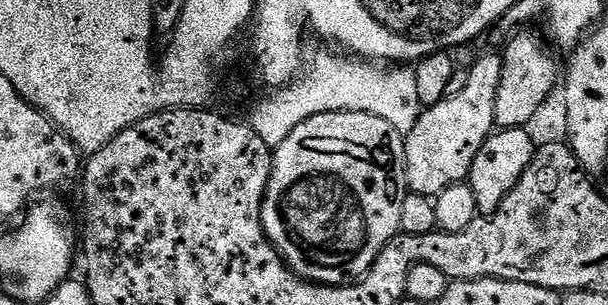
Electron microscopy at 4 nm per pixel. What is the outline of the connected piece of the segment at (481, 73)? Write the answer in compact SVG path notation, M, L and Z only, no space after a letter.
M501 55L480 57L474 65L469 65L468 82L464 85L464 90L460 90L460 94L447 96L446 99L429 105L416 122L416 126L412 126L412 130L405 133L406 186L410 192L433 198L448 190L448 186L469 181L472 162L476 162L476 154L480 154L480 146L484 146L484 142L496 128L494 123L496 86L500 86L501 69Z

